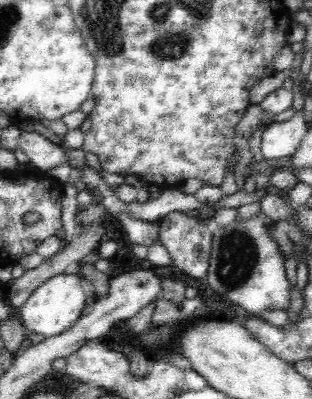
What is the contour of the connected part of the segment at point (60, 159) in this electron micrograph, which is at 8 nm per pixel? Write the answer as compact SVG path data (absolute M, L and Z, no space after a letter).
M20 127L18 129L20 130L18 148L21 148L25 156L29 157L33 166L48 171L68 165L65 149L49 142L38 129L34 131L26 131Z

